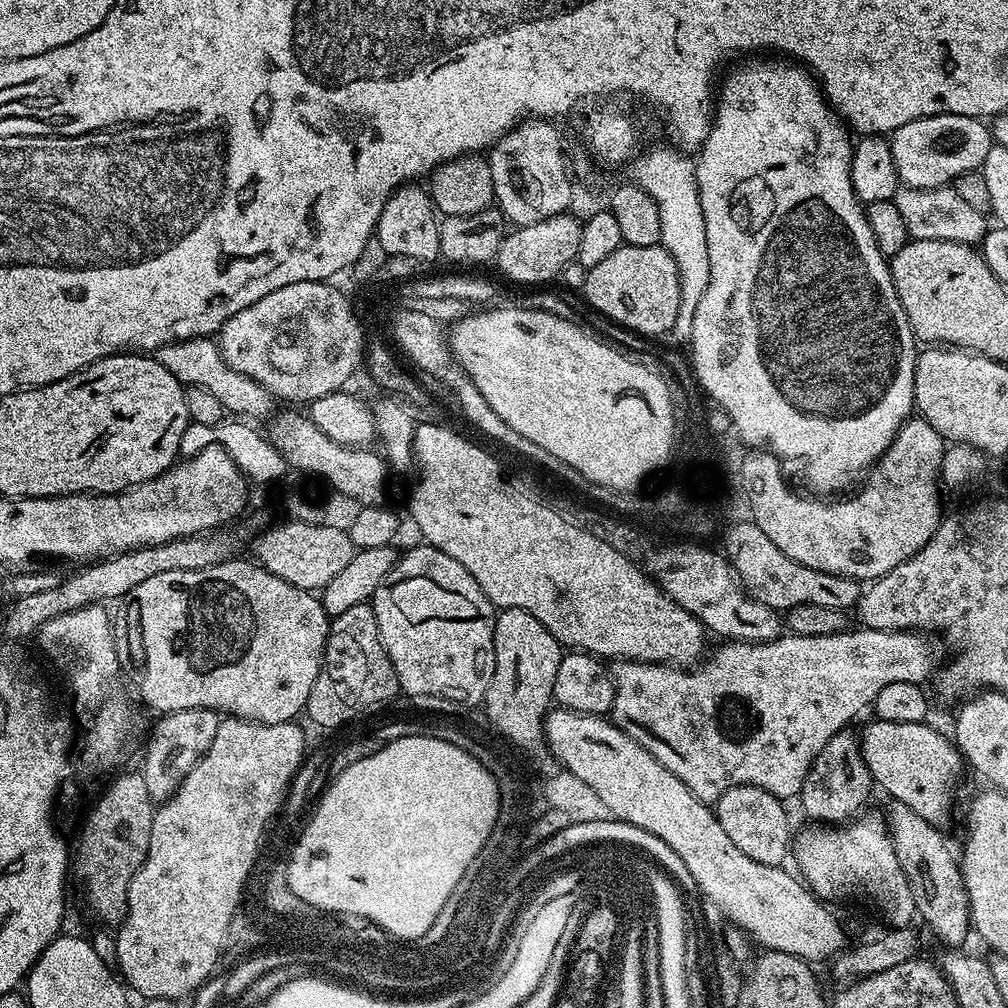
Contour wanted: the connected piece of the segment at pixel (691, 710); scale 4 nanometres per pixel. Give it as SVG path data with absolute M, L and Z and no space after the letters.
M863 626L857 627L857 629L857 632L845 630L829 636L781 634L775 640L767 640L761 644L751 644L745 640L724 642L721 643L724 645L712 657L709 655L707 659L697 663L691 670L685 670L683 667L670 664L647 664L641 660L619 661L615 665L616 668L611 669L612 680L616 684L616 697L612 703L610 719L627 736L634 738L634 742L638 742L638 746L645 748L658 763L666 766L666 770L670 770L670 774L674 774L674 778L682 781L699 800L714 802L721 794L734 786L758 786L783 801L787 801L788 796L799 797L806 774L812 768L814 758L818 758L822 746L826 746L826 742L830 742L830 738L834 734L845 731L851 725L848 723L863 708L867 709L874 703L878 698L878 690L882 690L882 686L891 686L893 682L910 682L911 684L923 685L925 683L924 679L928 675L931 677L937 671L936 648L932 645L933 637L931 635L919 630L887 632L886 630L874 630Z

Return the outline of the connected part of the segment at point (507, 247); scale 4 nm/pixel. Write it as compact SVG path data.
M573 213L554 215L542 222L521 225L509 231L494 261L495 267L510 280L528 286L544 286L552 279L561 277L565 266L575 261L578 245L581 242L583 223L576 220Z

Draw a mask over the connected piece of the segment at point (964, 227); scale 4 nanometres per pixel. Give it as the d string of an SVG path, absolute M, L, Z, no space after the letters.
M900 185L893 196L908 235L913 240L956 241L959 244L977 245L983 241L988 229L985 213L963 201L950 186L942 188L910 188Z

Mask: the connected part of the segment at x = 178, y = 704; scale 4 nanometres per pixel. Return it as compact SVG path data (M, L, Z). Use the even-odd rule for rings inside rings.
M233 558L224 560L220 564L215 564L209 568L202 570L166 570L166 574L154 574L154 578L146 578L144 584L134 586L132 596L136 600L136 608L140 611L140 644L144 647L144 677L140 680L140 696L152 708L157 708L157 713L167 714L170 712L177 712L178 710L186 710L187 708L209 708L221 714L227 714L229 717L238 720L254 720L257 724L287 724L297 719L296 712L303 713L308 707L308 699L310 698L310 690L314 690L314 682L320 673L320 665L324 663L324 643L328 641L328 626L330 618L324 612L323 603L319 599L316 600L311 591L307 588L299 588L290 582L286 582L282 578L278 578L274 574L270 574L265 568L260 567L259 564L253 562L251 559L240 560L241 558ZM178 641L182 642L184 648L188 648L188 660L192 663L192 668L176 668L176 644Z

